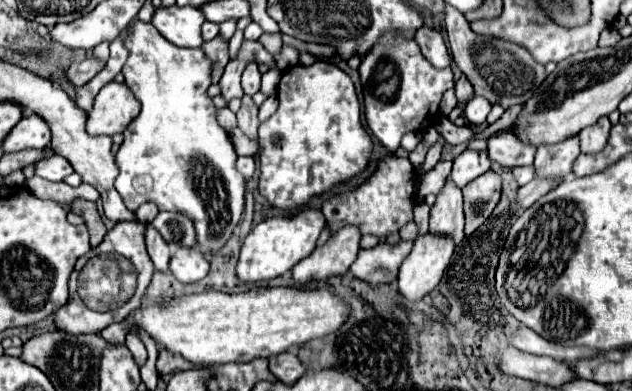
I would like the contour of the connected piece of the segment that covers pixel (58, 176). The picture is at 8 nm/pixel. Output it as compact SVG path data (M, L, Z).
M54 155L36 163L36 175L48 181L64 181L70 173L74 173L74 169L62 155Z

